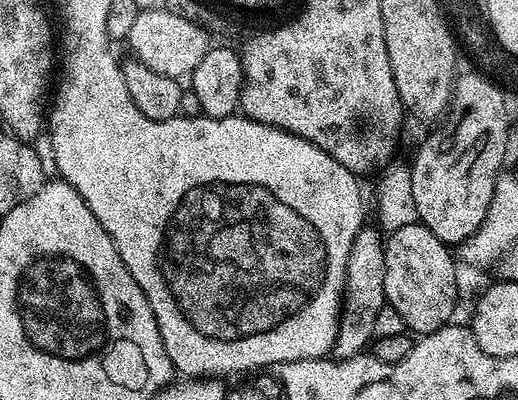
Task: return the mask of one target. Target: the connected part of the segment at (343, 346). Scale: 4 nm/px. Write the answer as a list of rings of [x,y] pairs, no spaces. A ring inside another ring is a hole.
[[[364,225],[357,233],[357,237],[353,237],[345,277],[347,280],[343,286],[339,328],[335,343],[330,349],[330,354],[335,359],[348,359],[354,355],[362,355],[368,350],[369,344],[375,339],[373,324],[377,318],[377,312],[387,302],[385,297],[385,239],[378,226]]]

